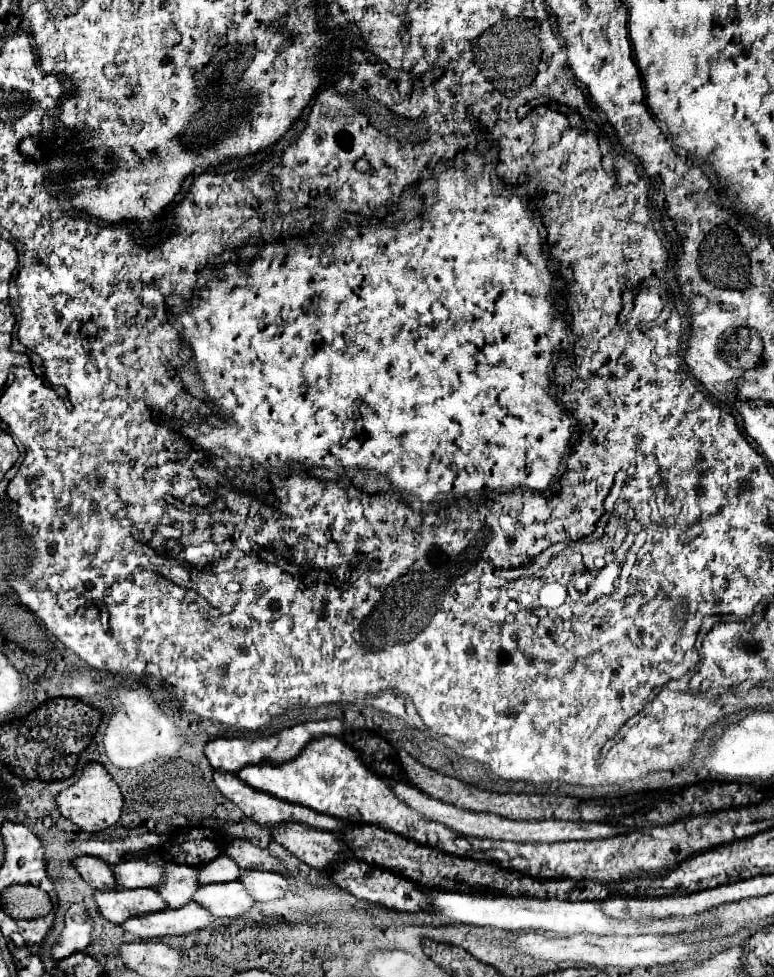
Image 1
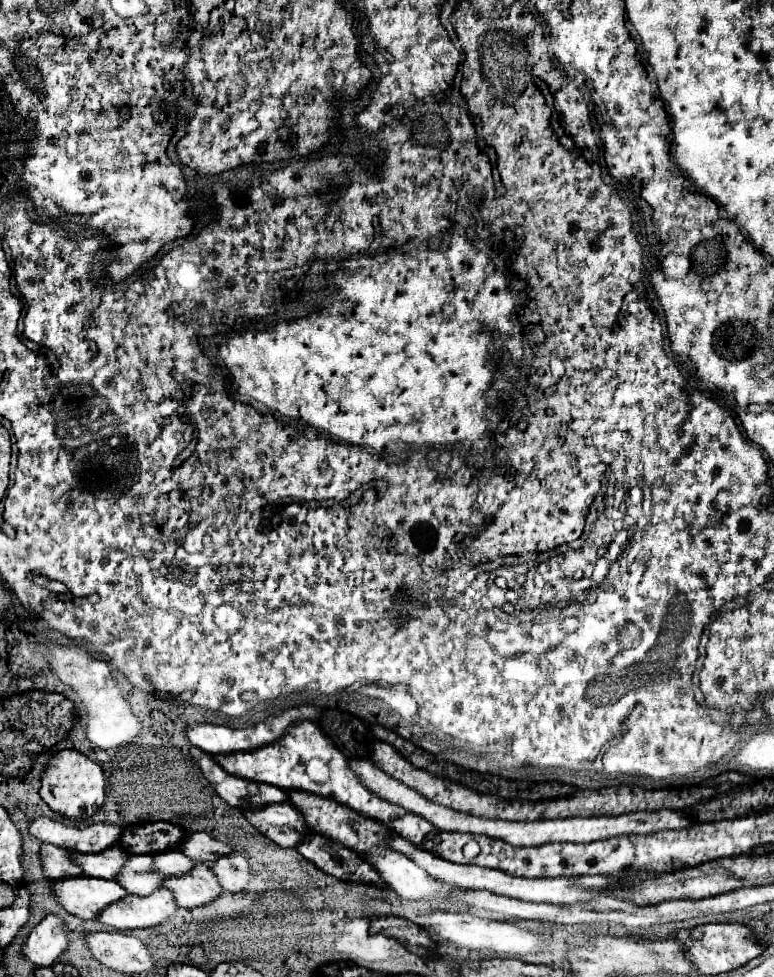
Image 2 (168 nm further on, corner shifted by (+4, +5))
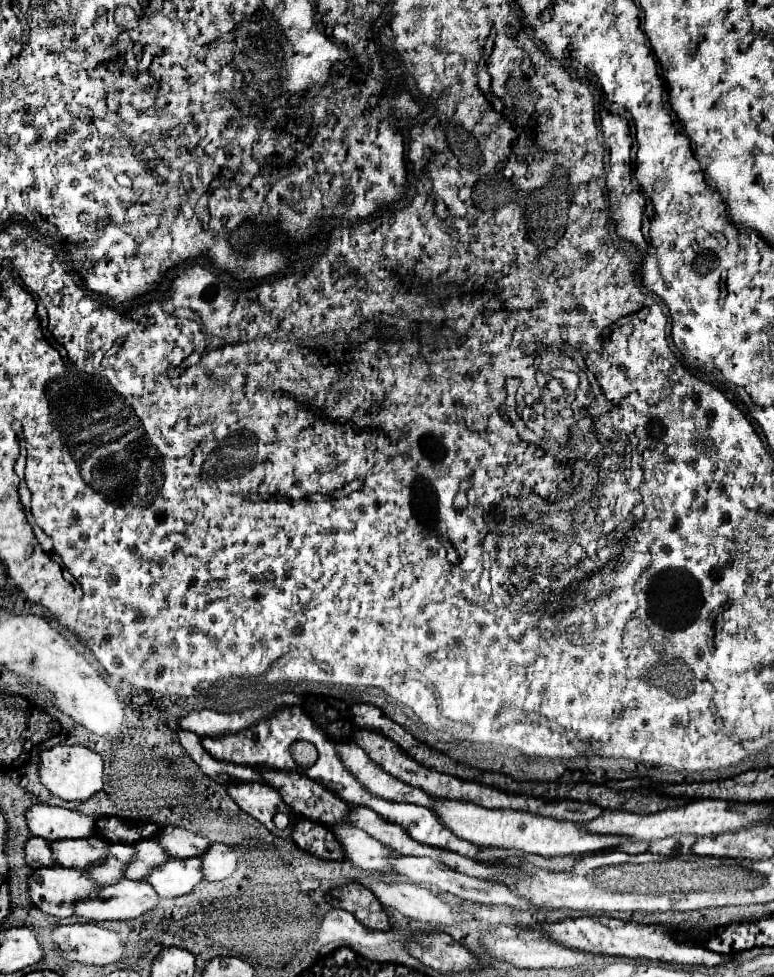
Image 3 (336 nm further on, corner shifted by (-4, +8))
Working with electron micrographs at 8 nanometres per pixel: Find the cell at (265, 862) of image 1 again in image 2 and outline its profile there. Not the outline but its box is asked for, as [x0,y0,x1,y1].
[179,833,231,861]

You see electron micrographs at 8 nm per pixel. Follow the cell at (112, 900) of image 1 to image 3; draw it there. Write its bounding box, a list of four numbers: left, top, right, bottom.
[29,868,101,918]

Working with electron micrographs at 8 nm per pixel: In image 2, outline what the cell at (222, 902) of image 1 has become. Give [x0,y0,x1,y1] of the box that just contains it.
[163,865,223,907]

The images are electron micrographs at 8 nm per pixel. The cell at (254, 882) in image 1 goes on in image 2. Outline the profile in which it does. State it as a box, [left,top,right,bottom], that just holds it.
[211,853,251,891]

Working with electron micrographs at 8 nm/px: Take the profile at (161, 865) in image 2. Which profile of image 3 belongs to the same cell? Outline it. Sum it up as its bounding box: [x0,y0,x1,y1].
[125,840,171,880]

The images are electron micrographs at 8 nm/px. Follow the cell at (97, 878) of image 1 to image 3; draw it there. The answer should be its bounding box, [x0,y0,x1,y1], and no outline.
[27,838,55,868]

